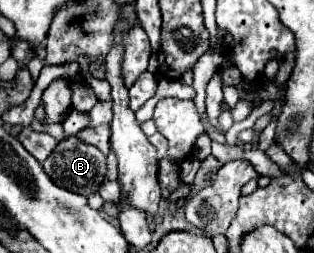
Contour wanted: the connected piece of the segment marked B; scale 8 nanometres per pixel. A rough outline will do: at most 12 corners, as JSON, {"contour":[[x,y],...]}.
{"contour":[[68,137],[42,167],[56,185],[98,191],[106,157]]}

